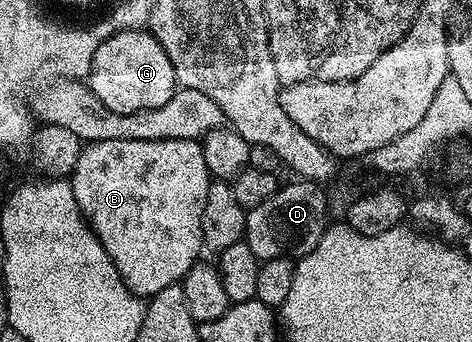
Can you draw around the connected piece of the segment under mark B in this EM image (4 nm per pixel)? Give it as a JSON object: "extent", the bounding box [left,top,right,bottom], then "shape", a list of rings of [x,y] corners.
{"extent":[70,140,210,298],"shape":[[[97,140],[85,143],[80,149],[80,157],[74,166],[70,177],[74,198],[78,202],[80,212],[92,227],[92,233],[102,242],[106,254],[114,262],[120,277],[126,282],[130,291],[138,297],[150,298],[158,294],[158,290],[166,290],[166,286],[180,284],[185,274],[201,259],[200,252],[204,248],[202,238],[202,206],[206,206],[206,190],[210,183],[206,158],[200,140],[107,140],[98,142]]]}

